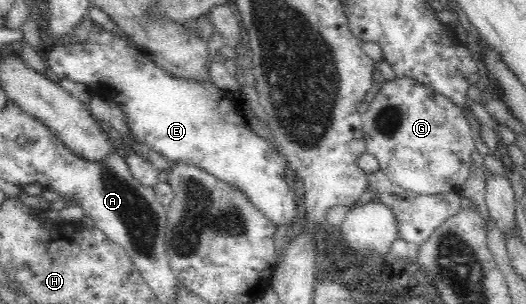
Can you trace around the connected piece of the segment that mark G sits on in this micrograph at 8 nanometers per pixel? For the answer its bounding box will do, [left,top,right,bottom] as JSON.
[362,77,476,195]

